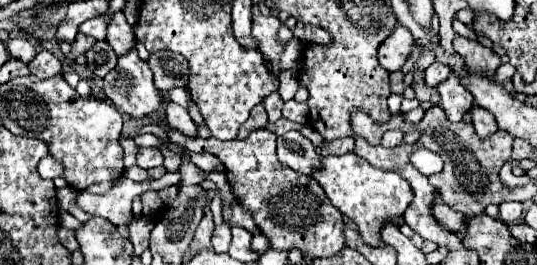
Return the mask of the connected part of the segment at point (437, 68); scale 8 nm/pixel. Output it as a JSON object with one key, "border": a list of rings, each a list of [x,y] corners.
{"border":[[[433,61],[429,67],[427,67],[427,83],[429,85],[437,85],[439,81],[443,81],[443,79],[447,79],[449,77],[449,67],[447,65],[443,65],[443,63],[439,63],[439,61]]]}

